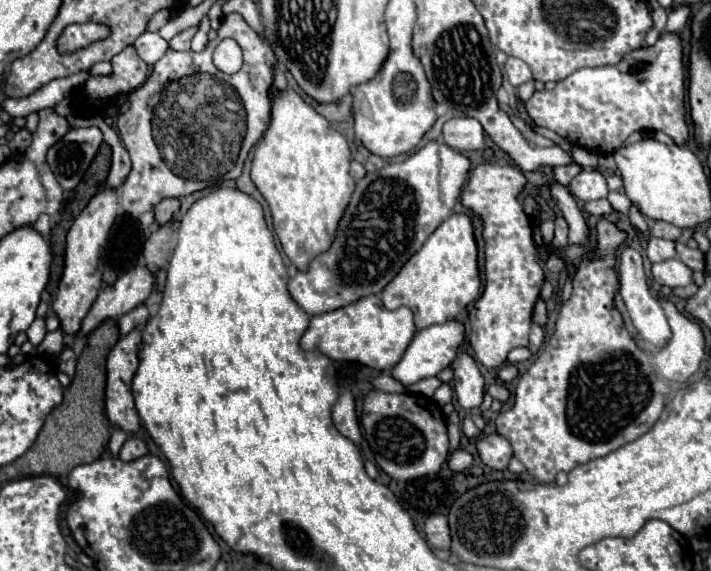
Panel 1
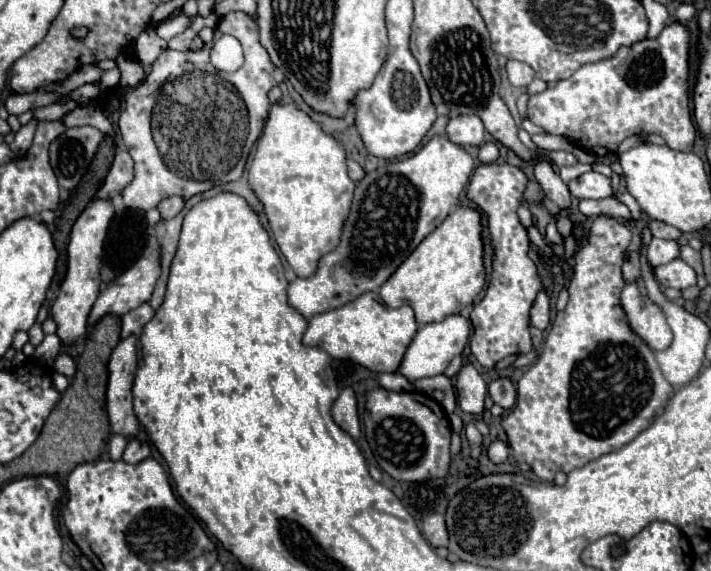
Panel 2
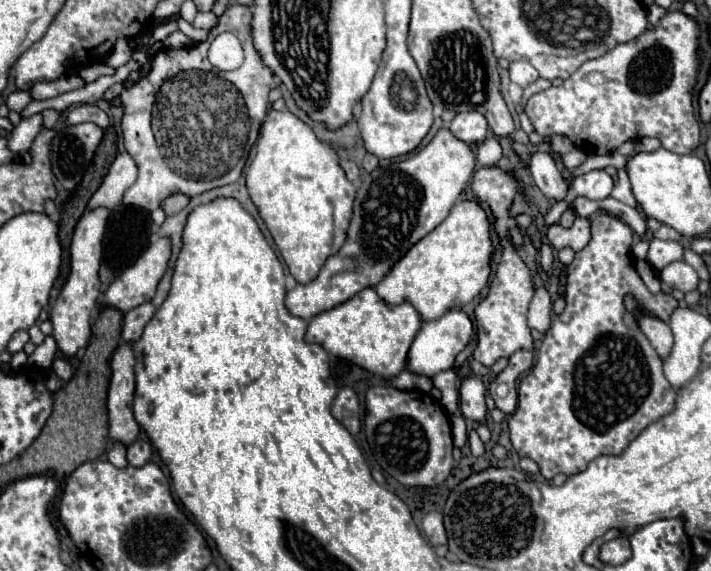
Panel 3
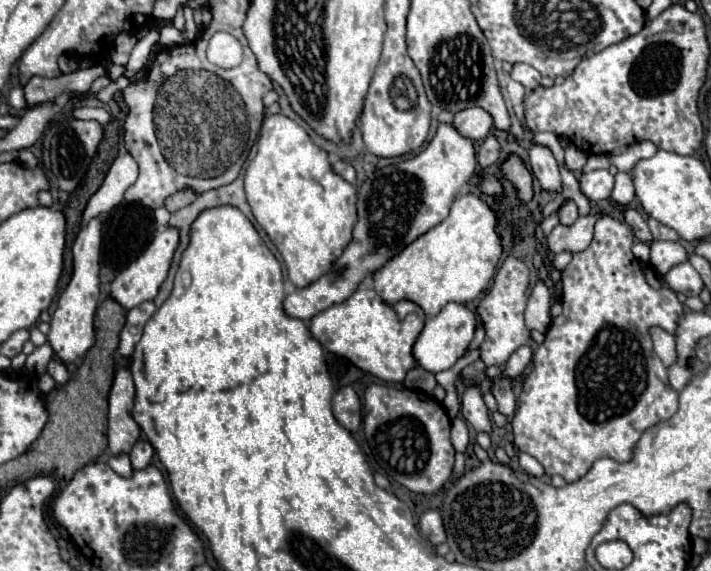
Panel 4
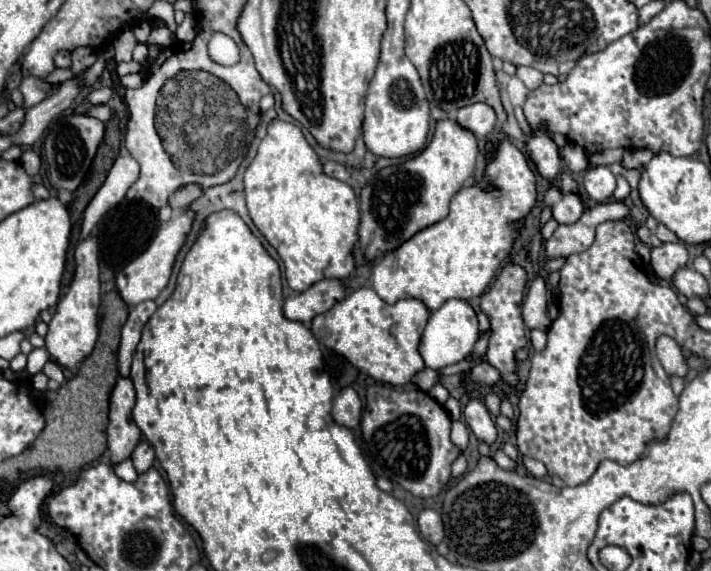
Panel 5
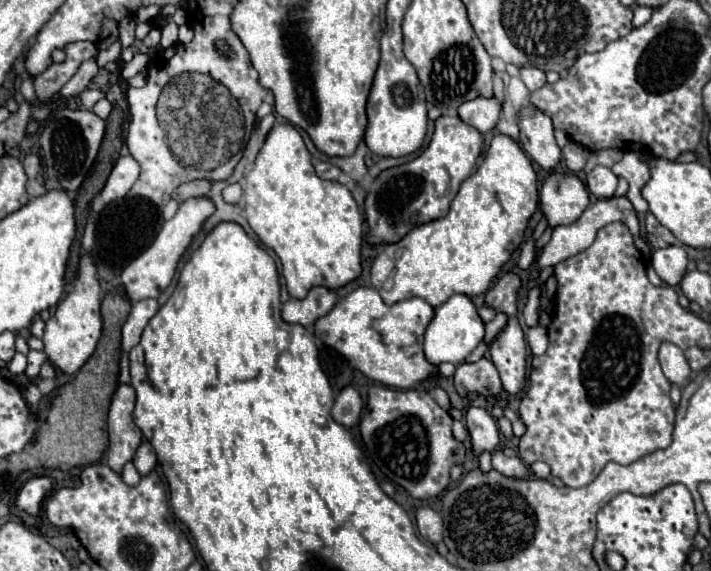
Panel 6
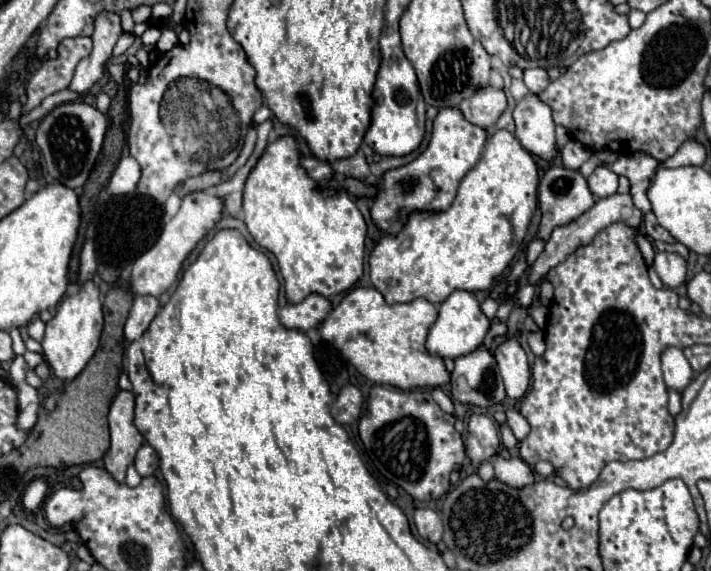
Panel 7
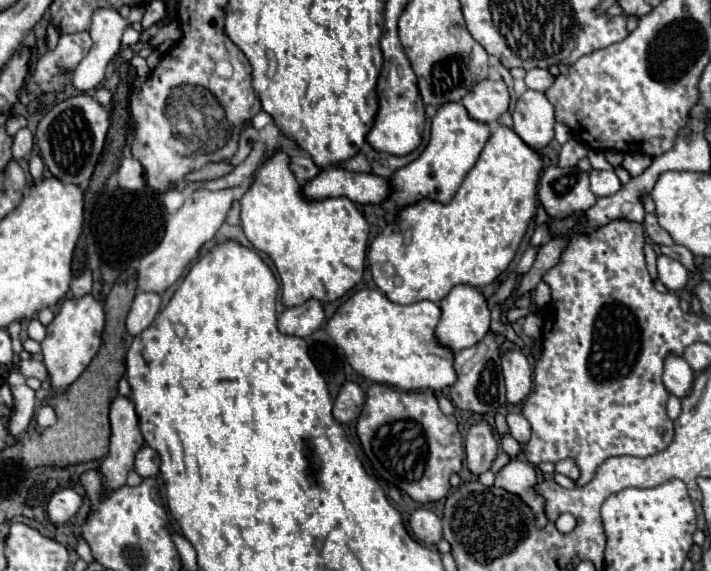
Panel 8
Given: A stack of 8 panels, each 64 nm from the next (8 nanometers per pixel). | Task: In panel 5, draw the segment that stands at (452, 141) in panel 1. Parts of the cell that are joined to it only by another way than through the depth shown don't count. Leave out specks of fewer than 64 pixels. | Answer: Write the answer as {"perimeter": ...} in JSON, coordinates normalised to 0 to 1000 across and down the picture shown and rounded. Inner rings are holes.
{"perimeter":[[[669,179],[669,182],[658,182],[658,186],[647,189],[641,214],[650,224],[664,228],[669,235],[669,242],[681,242],[698,221],[698,196],[684,179]]]}

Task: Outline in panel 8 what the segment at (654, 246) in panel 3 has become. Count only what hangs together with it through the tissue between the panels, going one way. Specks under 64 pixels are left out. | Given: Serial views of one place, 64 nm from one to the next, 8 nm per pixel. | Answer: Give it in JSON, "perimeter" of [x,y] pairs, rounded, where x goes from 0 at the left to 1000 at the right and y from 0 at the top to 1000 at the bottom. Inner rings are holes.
{"perimeter":[[[925,448],[925,487],[942,511],[954,511],[965,501],[968,476],[954,455],[945,455],[940,448]]]}

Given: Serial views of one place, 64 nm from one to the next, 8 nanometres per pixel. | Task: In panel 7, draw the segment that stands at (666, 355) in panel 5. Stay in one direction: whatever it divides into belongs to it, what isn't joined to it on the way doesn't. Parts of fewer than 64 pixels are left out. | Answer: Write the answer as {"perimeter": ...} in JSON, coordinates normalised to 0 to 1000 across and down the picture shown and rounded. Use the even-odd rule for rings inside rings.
{"perimeter":[[[940,609],[931,620],[931,651],[934,669],[940,680],[948,680],[954,687],[962,687],[962,680],[973,669],[973,641],[962,627],[956,609]]]}

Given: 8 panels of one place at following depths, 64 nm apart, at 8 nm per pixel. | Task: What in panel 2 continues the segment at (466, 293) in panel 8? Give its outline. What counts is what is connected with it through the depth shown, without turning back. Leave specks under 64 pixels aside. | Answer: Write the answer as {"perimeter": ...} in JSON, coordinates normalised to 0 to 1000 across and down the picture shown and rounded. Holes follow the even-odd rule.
{"perimeter":[[[636,550],[636,553],[627,553],[622,564],[608,564],[608,567],[599,567],[599,571],[591,571],[579,602],[574,606],[571,620],[568,620],[568,630],[563,637],[563,655],[568,655],[574,665],[591,665],[591,662],[602,662],[602,658],[613,658],[613,655],[622,655],[633,630],[641,623],[641,620],[650,620],[653,606],[658,602],[658,592],[661,592],[661,564],[658,557],[647,553],[647,550]]]}

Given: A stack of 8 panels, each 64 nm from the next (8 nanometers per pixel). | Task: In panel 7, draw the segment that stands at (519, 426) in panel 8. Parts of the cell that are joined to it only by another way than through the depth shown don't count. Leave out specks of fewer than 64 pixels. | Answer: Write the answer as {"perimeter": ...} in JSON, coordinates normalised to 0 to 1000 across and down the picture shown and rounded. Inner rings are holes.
{"perimeter":[[[714,718],[712,729],[714,729],[714,743],[717,743],[723,764],[734,774],[734,771],[743,764],[743,757],[745,757],[745,743],[743,743],[743,736],[740,736],[731,722],[723,722],[723,718]]]}

